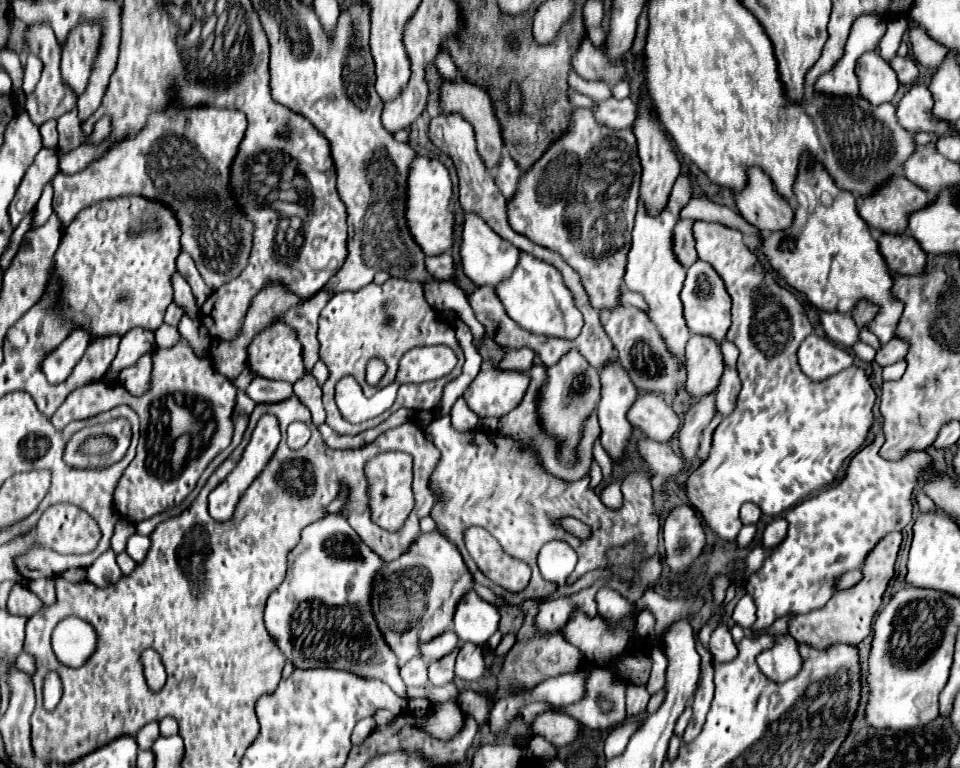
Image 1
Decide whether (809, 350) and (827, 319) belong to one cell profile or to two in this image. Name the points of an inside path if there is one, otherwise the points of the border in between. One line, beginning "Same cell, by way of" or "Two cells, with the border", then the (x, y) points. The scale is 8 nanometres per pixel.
Two cells, with the border (826, 337), (827, 339), (829, 339), (829, 341), (833, 341), (833, 343), (841, 345), (841, 347), (845, 347), (848, 350), (850, 350)

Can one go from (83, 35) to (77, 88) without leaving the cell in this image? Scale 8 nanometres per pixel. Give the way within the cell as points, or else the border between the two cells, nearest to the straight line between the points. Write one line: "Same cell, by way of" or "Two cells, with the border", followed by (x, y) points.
Same cell, by way of (86, 47), (75, 58)

